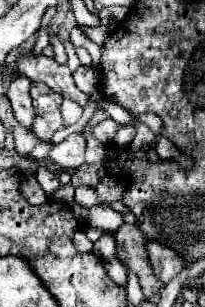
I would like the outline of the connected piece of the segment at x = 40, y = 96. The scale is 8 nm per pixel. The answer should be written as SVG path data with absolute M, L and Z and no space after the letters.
M33 81L30 84L30 96L32 101L34 101L34 111L36 111L32 131L42 141L50 141L48 135L52 135L52 133L46 127L50 127L54 131L62 127L62 117L60 117L62 97L53 92L45 83Z

